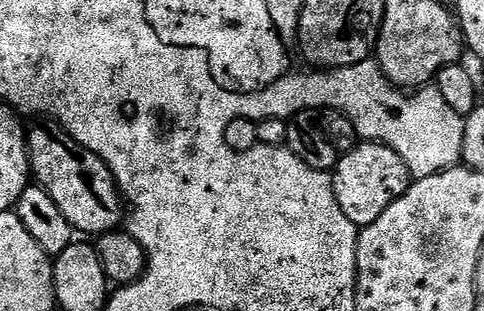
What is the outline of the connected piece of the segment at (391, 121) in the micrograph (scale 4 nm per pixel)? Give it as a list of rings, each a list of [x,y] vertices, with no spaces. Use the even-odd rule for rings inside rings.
[[[375,59],[340,69],[311,71],[307,85],[311,93],[265,94],[263,105],[246,110],[246,117],[256,122],[270,117],[286,119],[306,109],[336,109],[344,113],[349,123],[353,123],[362,140],[380,141],[393,147],[393,151],[405,159],[405,167],[409,167],[412,178],[437,175],[460,164],[465,118],[457,115],[457,111],[453,111],[453,107],[441,99],[438,89],[420,87],[414,91],[404,91],[381,75],[379,62]]]

